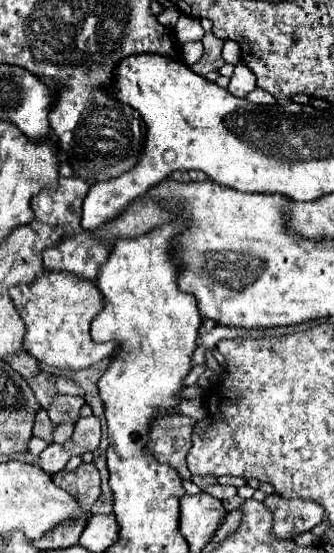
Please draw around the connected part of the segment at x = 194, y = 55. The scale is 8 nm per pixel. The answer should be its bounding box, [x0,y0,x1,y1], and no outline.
[182,41,202,65]

